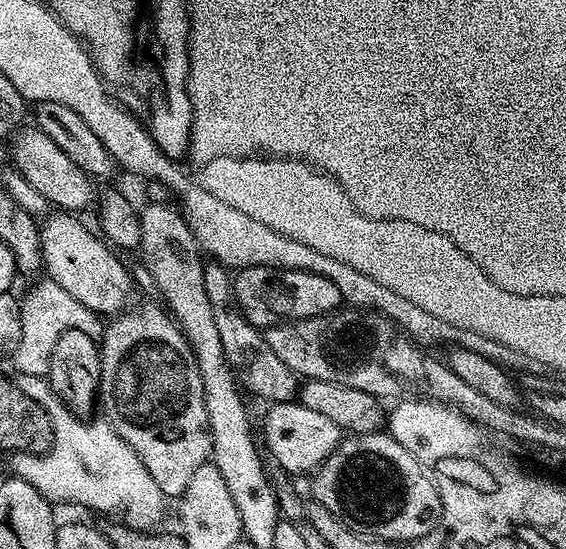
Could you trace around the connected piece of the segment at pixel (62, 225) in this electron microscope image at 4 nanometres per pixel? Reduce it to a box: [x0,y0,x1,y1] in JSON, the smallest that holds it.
[39,212,134,316]

